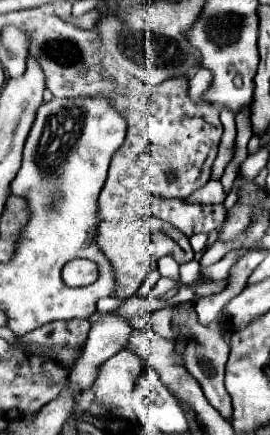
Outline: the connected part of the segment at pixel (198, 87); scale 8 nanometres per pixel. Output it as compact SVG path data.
M199 69L197 75L189 81L189 97L195 103L203 103L203 99L199 99L199 91L203 91L203 87L207 87L207 83L211 83L211 73Z

